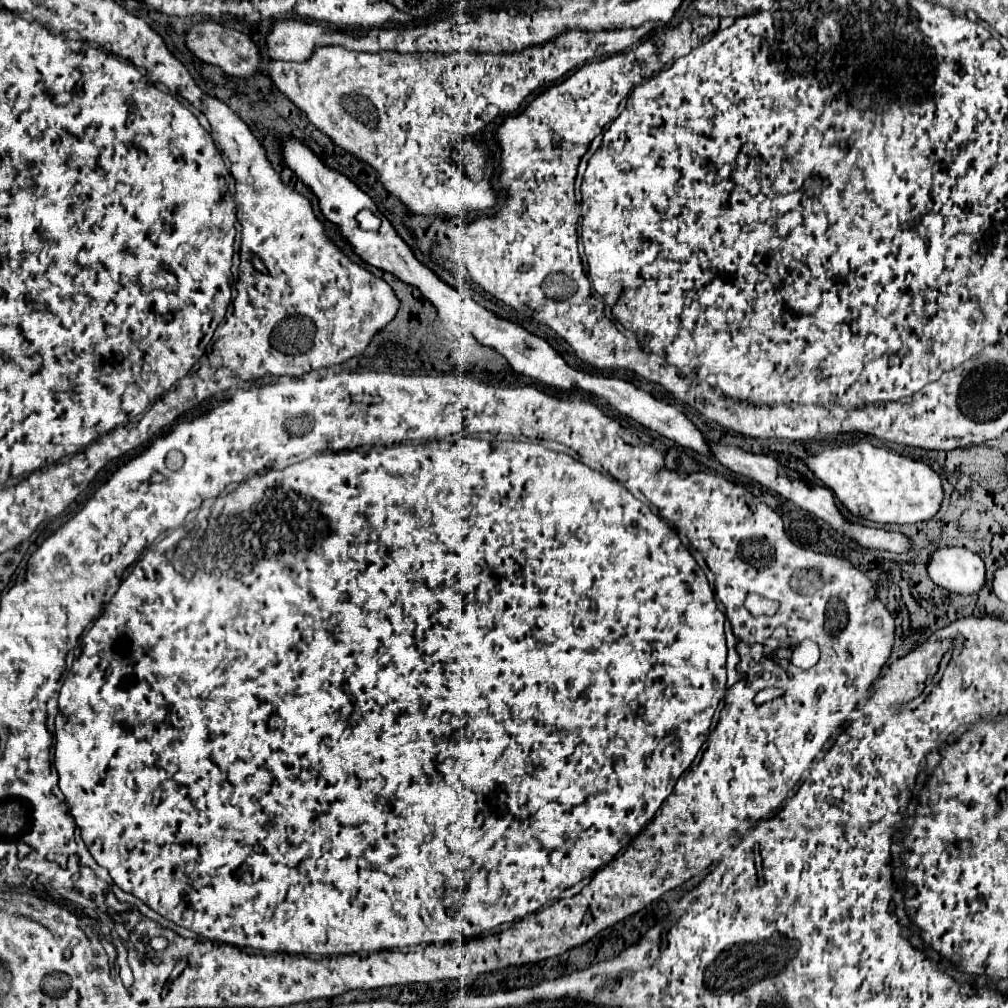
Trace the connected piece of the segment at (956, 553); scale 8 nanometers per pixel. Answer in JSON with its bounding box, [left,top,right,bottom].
[927,547,987,595]

